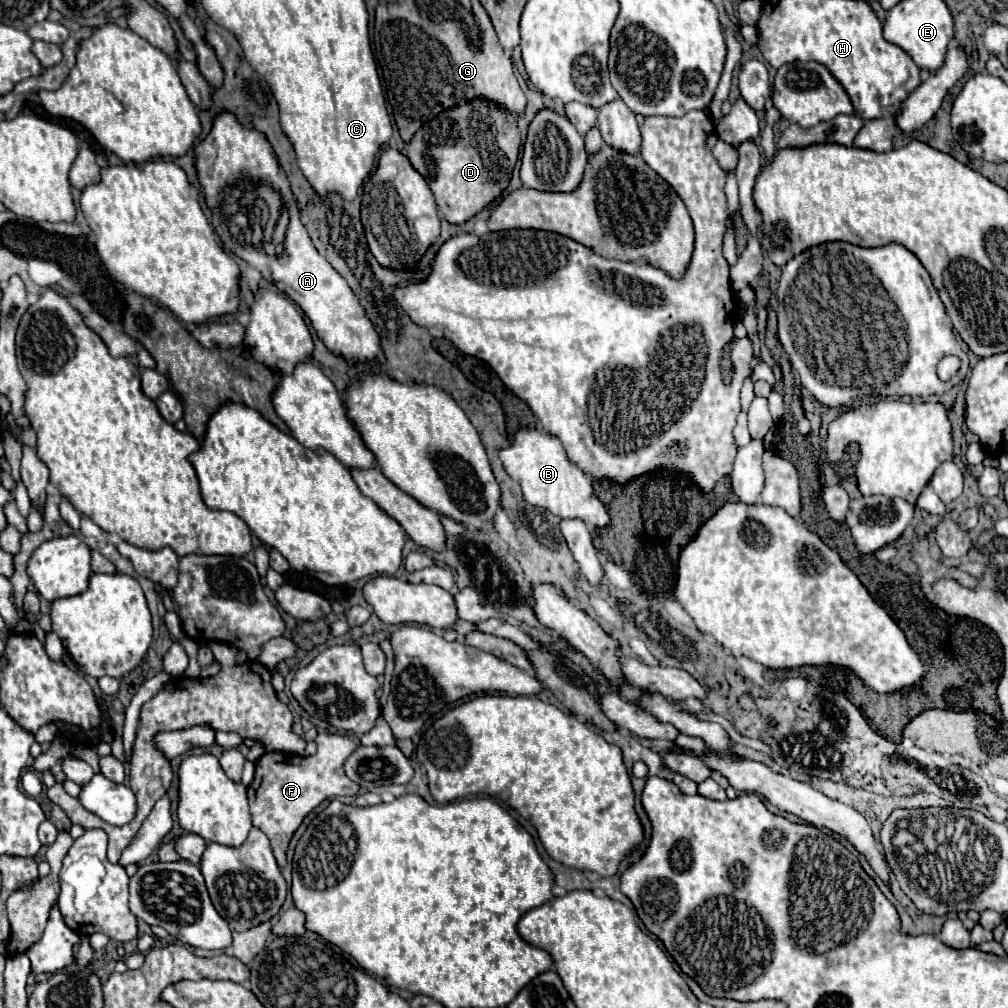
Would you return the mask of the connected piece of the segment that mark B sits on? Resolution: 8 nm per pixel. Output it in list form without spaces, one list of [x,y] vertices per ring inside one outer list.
[[[520,429],[510,447],[500,451],[500,461],[508,477],[520,483],[522,495],[530,505],[542,507],[560,519],[582,519],[596,529],[604,529],[610,523],[604,505],[594,495],[592,479],[574,467],[568,461],[562,443],[542,429]]]

